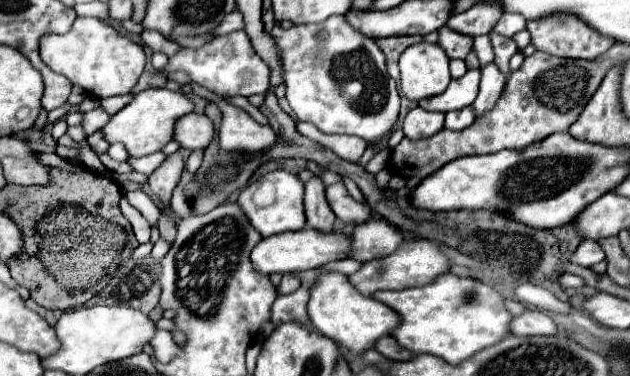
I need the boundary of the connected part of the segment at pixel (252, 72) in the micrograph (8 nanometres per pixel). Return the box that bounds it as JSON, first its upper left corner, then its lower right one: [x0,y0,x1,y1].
[163,31,269,95]

